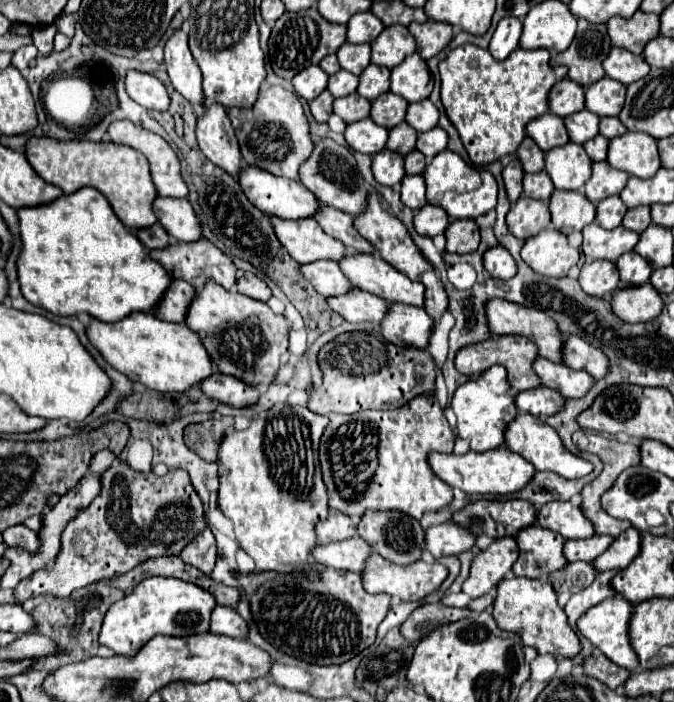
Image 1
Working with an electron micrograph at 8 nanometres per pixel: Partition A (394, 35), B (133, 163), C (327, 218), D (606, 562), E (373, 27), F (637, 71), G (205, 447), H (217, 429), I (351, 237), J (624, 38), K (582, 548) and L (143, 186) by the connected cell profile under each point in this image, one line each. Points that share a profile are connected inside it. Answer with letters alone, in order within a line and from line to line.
A
B L
C I
D
E
F
G H
J
K

